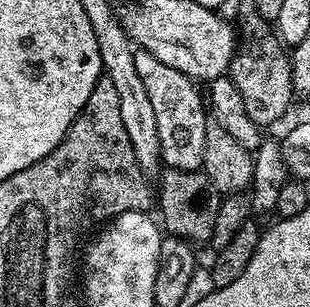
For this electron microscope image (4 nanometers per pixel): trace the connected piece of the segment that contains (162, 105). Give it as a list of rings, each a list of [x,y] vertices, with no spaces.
[[[140,49],[134,50],[135,73],[139,73],[139,81],[143,81],[143,89],[147,89],[147,101],[151,101],[151,110],[155,113],[157,140],[161,146],[161,161],[166,168],[175,171],[196,171],[202,166],[207,140],[205,140],[205,119],[207,123],[207,107],[203,95],[197,92],[198,84],[183,73],[171,69],[171,65],[163,65],[159,57],[151,57],[151,53]]]

